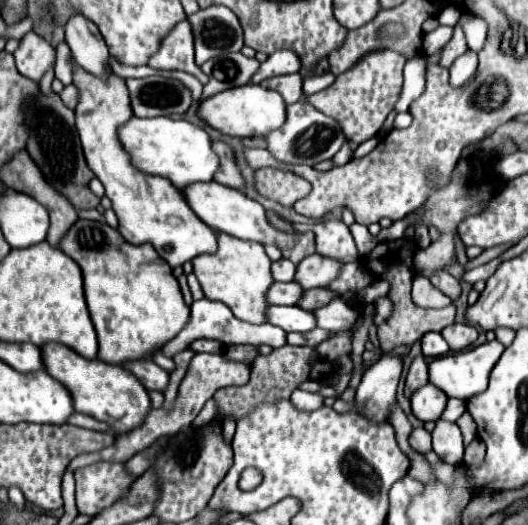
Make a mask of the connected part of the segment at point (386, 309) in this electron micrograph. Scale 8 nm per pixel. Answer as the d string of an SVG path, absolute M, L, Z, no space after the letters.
M379 297L379 299L375 299L375 309L377 309L377 313L375 313L373 323L379 327L379 325L385 323L385 321L389 319L389 315L393 313L393 301L391 301L389 297Z

